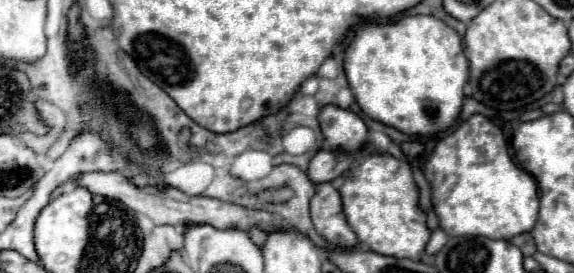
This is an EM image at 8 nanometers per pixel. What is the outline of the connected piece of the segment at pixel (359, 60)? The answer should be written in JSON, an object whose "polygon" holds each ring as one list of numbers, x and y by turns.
{"polygon":[[404,16,388,24,364,26,344,56,344,72,362,112,376,122,392,126,408,136,438,136,448,132,460,118,464,86,468,82,468,60,462,52,458,32,434,16]]}

